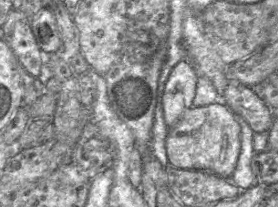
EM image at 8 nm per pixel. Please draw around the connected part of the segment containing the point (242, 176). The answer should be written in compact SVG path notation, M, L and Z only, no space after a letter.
M235 114L235 117L241 128L241 149L236 168L229 180L240 190L246 190L256 184L256 178L251 169L251 161L255 156L253 149L254 132L241 116Z

